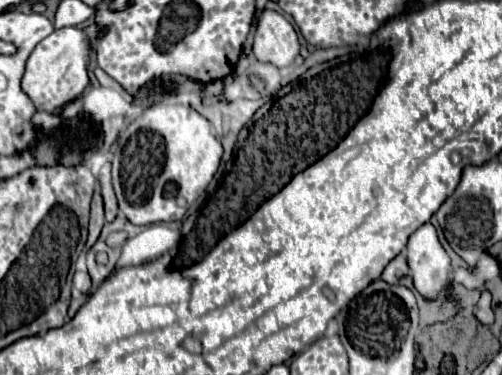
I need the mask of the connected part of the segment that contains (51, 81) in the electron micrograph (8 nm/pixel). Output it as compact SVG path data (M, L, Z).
M96 24L88 28L60 28L36 44L26 60L26 72L22 76L22 92L34 102L38 110L56 112L62 106L76 100L88 86L88 54L90 40L100 34Z

